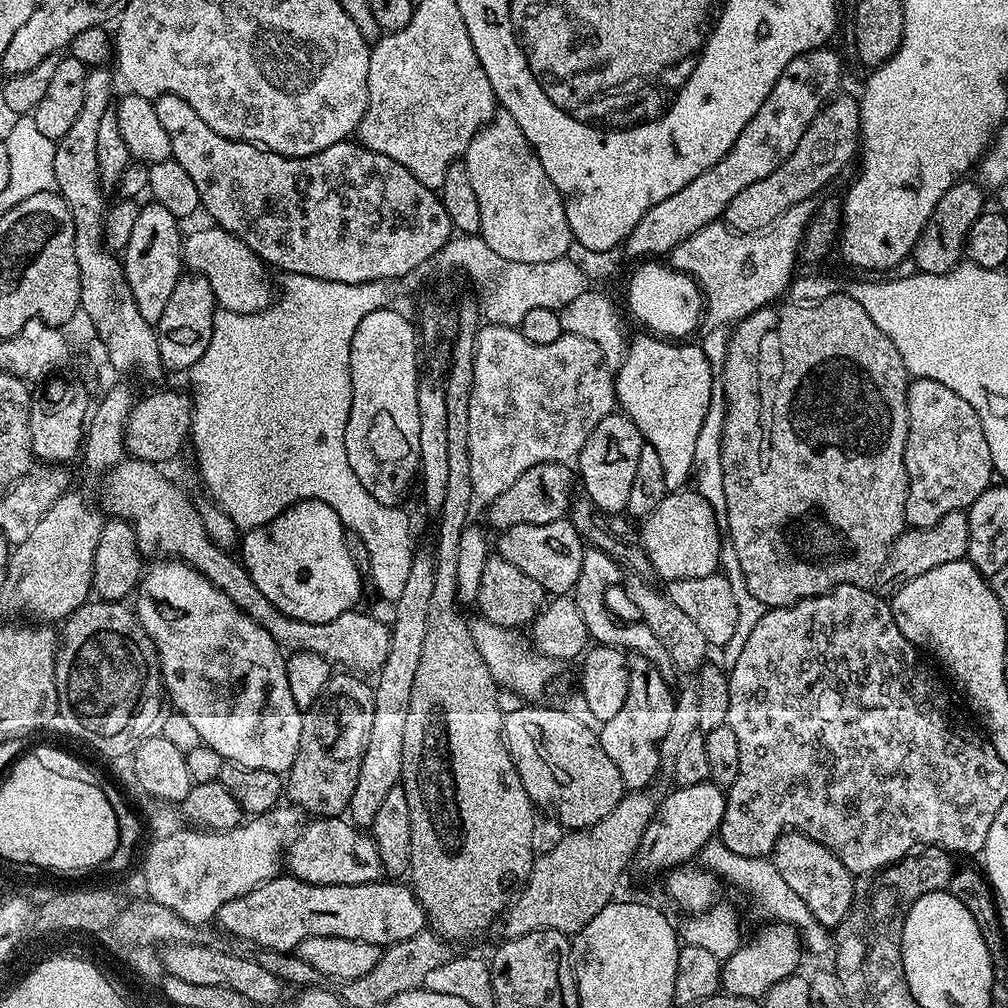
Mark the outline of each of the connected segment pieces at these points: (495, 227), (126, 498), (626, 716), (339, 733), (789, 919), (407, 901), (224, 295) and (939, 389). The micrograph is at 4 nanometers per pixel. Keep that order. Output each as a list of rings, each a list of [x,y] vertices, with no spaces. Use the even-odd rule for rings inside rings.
[[[497,111],[491,122],[480,129],[465,150],[462,163],[474,185],[478,210],[482,210],[478,235],[490,249],[510,262],[551,262],[569,255],[568,247],[573,247],[574,241],[562,198],[509,112]]]
[[[125,458],[119,464],[113,464],[103,473],[104,476],[104,505],[103,511],[109,517],[119,518],[131,522],[136,530],[136,540],[145,549],[161,548],[163,555],[168,558],[179,558],[184,563],[196,568],[202,575],[209,580],[214,586],[218,586],[218,590],[222,590],[222,594],[226,594],[234,602],[234,606],[244,612],[250,618],[254,618],[256,622],[264,630],[266,634],[270,634],[270,638],[274,638],[274,642],[280,645],[281,649],[287,650],[289,653],[309,652],[310,654],[318,654],[328,661],[329,665],[336,666],[341,664],[341,669],[351,670],[356,674],[368,674],[364,672],[379,673],[380,668],[386,662],[386,654],[390,646],[390,628],[387,623],[384,624],[380,620],[375,620],[372,616],[367,616],[361,610],[353,610],[342,614],[338,618],[334,618],[325,624],[311,624],[310,622],[302,622],[290,618],[286,614],[282,614],[282,610],[278,610],[271,602],[262,594],[262,590],[258,590],[258,586],[254,586],[254,582],[250,578],[250,574],[240,563],[235,555],[229,554],[225,549],[220,548],[208,537],[206,530],[202,526],[202,518],[200,517],[199,507],[175,484],[172,480],[167,480],[163,476],[161,469],[157,465],[150,462],[142,462]]]
[[[635,654],[628,656],[628,689],[626,690],[626,702],[614,718],[603,721],[598,729],[598,735],[602,742],[602,750],[610,757],[610,762],[618,766],[618,774],[622,774],[622,782],[625,789],[645,789],[657,779],[659,768],[659,744],[662,738],[666,738],[666,730],[670,730],[670,721],[674,714],[674,688],[668,685],[669,681],[658,669],[644,656]]]
[[[356,674],[329,675],[326,686],[320,691],[320,705],[304,712],[302,726],[302,742],[298,742],[298,754],[294,758],[294,766],[286,774],[286,796],[295,807],[305,813],[313,812],[316,818],[340,816],[347,809],[350,798],[354,794],[354,786],[358,786],[358,770],[362,766],[362,758],[368,741],[368,725],[374,688],[367,679]]]
[[[713,838],[708,841],[703,850],[702,864],[714,877],[721,881],[724,879],[726,883],[733,884],[734,887],[741,888],[744,892],[749,892],[760,903],[761,910],[766,915],[772,916],[768,918],[795,928],[802,937],[803,947],[807,951],[809,948],[812,952],[826,951],[827,953],[833,947],[833,937],[830,935],[829,929],[823,928],[814,918],[810,906],[806,906],[806,902],[802,902],[802,898],[798,898],[798,894],[794,894],[794,890],[790,890],[790,886],[786,886],[782,874],[778,874],[771,859],[763,856],[746,858],[742,854],[734,854],[734,850],[726,850],[726,846],[719,838]]]
[[[291,874],[277,875],[274,880],[267,880],[254,890],[226,902],[216,913],[215,923],[220,924],[224,932],[229,932],[236,940],[245,940],[248,944],[256,944],[257,949],[268,949],[291,953],[304,939],[334,938],[356,939],[358,943],[387,946],[412,938],[425,931],[424,911],[411,887],[404,882],[377,882],[375,884],[335,884],[334,886],[318,886],[310,882],[302,882]]]
[[[213,226],[206,230],[187,233],[182,240],[182,260],[187,267],[188,264],[192,267],[189,269],[195,275],[204,276],[206,282],[210,282],[210,290],[214,290],[217,305],[227,312],[261,312],[274,299],[274,284],[268,281],[269,269],[266,267],[264,261],[257,256],[254,250],[250,250],[250,246],[243,244],[237,236],[230,234],[225,228]]]
[[[930,378],[913,379],[906,394],[906,474],[908,493],[904,523],[908,528],[933,528],[946,514],[968,509],[987,488],[993,487],[990,446],[974,406],[954,390]]]

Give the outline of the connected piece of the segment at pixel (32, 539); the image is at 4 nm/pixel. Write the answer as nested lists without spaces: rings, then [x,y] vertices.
[[[69,490],[46,510],[46,514],[30,530],[26,542],[15,545],[8,558],[8,576],[12,585],[8,596],[16,604],[24,604],[36,622],[63,622],[92,592],[94,550],[102,534],[106,516],[103,511],[92,512],[88,500],[80,492]]]

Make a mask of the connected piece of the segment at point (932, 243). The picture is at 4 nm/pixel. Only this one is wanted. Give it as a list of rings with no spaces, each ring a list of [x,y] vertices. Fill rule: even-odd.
[[[968,178],[957,179],[956,183],[950,186],[950,190],[942,194],[932,215],[931,223],[916,239],[916,244],[912,248],[911,259],[916,260],[915,267],[919,271],[942,274],[961,263],[970,226],[980,217],[980,213],[985,211],[984,195],[986,195],[985,189],[979,183],[971,184]],[[936,224],[940,224],[940,228]]]

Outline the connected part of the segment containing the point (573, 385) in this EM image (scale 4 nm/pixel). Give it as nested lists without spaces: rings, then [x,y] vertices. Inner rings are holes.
[[[485,323],[476,334],[476,349],[474,350],[474,376],[472,382],[472,393],[470,394],[470,482],[472,483],[472,495],[477,501],[491,502],[498,498],[504,490],[510,490],[530,466],[538,466],[546,462],[568,462],[579,457],[582,446],[586,446],[586,438],[594,434],[594,426],[602,422],[602,418],[613,415],[617,407],[616,382],[613,369],[608,367],[605,352],[597,346],[590,338],[579,334],[565,334],[558,338],[558,342],[546,342],[546,346],[538,346],[538,342],[526,342],[522,338],[519,327],[508,327]]]

